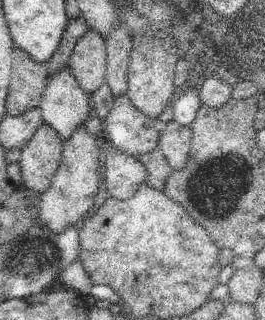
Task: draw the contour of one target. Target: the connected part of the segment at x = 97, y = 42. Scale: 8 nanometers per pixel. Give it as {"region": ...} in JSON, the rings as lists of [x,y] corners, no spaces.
{"region":[[[96,28],[89,29],[86,34],[78,38],[72,50],[68,67],[86,95],[93,96],[105,88],[107,72],[107,48],[104,36],[96,32]]]}

